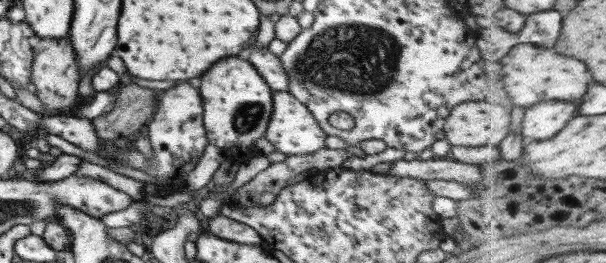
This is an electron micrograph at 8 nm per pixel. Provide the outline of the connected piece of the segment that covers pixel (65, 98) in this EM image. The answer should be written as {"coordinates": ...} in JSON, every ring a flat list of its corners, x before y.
{"coordinates":[[70,36,65,38,42,38,38,44,32,48,34,50,34,61,32,62,32,88,39,100,47,106,40,114,44,120,60,110,67,110,80,102,77,87,82,79,76,52,72,47]]}

